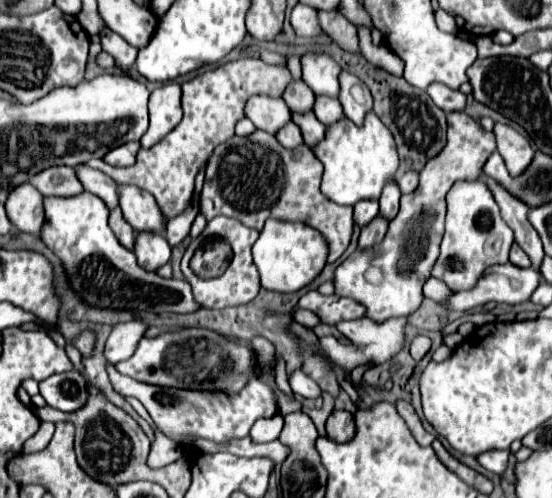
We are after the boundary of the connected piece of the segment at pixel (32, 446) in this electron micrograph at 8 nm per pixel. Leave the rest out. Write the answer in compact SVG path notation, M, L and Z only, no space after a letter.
M41 422L38 432L28 439L23 446L23 453L35 453L43 450L45 444L49 444L55 431L55 424Z

